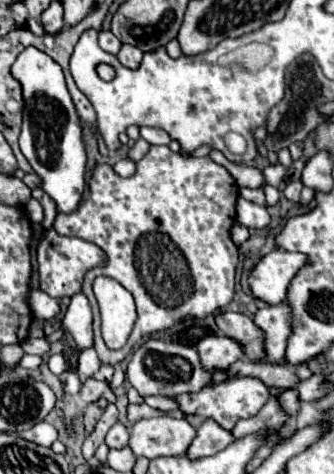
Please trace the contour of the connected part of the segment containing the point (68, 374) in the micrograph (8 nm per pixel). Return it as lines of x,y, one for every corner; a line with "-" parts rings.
68,369
68,371
64,371
60,375
60,381
62,381
62,387
64,387
66,393
76,395
80,391
80,377
78,377
78,373
74,373
74,371

